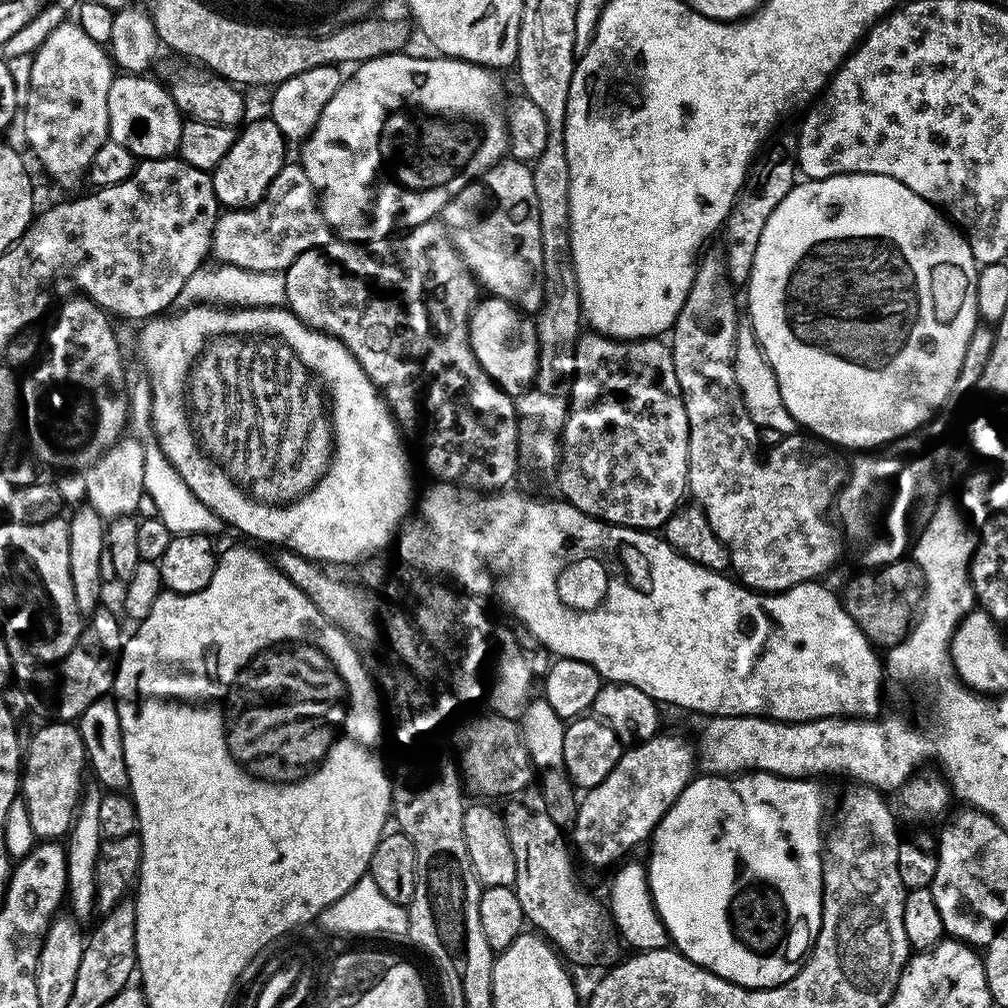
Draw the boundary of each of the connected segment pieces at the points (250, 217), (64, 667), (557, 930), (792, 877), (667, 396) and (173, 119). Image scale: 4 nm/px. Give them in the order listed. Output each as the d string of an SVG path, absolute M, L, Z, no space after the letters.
M285 162L282 170L270 182L266 194L249 208L221 211L212 231L213 257L222 264L246 270L283 273L302 254L334 239L326 218L320 209L316 188L298 162Z
M101 606L87 617L80 641L55 664L45 667L40 676L40 700L53 721L79 721L82 710L98 698L112 692L116 665L122 647L120 624L107 606Z
M520 802L509 803L512 805L503 809L502 815L510 838L510 850L514 854L514 889L525 921L569 965L596 964L600 955L614 955L618 933L613 918L604 904L600 905L590 893L583 892L576 882L572 870L573 853L565 833L564 836L560 833L563 832L561 825L555 824L543 810L531 812L526 805L516 803Z
M741 772L734 776L700 774L684 787L674 806L670 806L668 813L662 817L660 825L650 837L652 853L648 856L648 862L646 861L649 894L671 943L677 952L690 958L690 962L743 988L777 988L779 984L785 984L790 978L794 978L794 974L798 974L800 965L812 950L822 918L822 862L826 823L824 824L824 796L816 783L812 778L791 780L769 772Z
M585 331L576 343L576 373L572 375L572 393L568 399L568 413L564 429L560 435L560 463L556 465L555 487L560 487L559 495L595 520L605 520L607 524L620 524L624 528L660 530L680 507L688 492L688 455L690 454L690 426L686 418L686 406L682 390L678 386L678 374L674 374L672 349L663 339L649 338L625 342L613 336L603 336L600 332Z
M148 74L113 75L108 99L108 135L138 158L163 160L179 153L184 120L171 91L150 77Z

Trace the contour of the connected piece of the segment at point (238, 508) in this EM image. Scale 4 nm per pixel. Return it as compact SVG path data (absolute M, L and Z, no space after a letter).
M201 302L195 306L188 306L183 309L181 316L172 316L173 314L161 314L145 323L144 328L140 332L140 356L144 359L144 368L148 371L148 376L152 379L152 424L156 427L154 433L155 439L163 450L166 458L172 463L172 467L176 469L181 480L186 482L186 486L196 497L199 498L206 506L210 506L215 510L225 525L237 528L240 532L245 532L248 536L253 536L256 540L265 540L268 544L280 544L285 549L304 556L307 560L315 560L328 564L352 564L371 558L384 548L396 536L396 520L400 520L412 508L412 468L408 465L408 456L404 453L404 444L400 441L402 435L401 429L396 423L396 419L392 417L392 411L388 409L388 404L384 400L380 389L373 386L370 378L362 370L362 366L350 354L350 350L346 350L346 346L340 341L335 340L332 336L326 336L322 332L316 331L314 328L308 328L296 317L295 314L288 311L287 307L277 306L275 308L234 308L228 306L209 306L207 303Z

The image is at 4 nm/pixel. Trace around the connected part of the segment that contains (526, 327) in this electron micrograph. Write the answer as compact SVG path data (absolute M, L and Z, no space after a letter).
M491 294L477 299L476 305L472 308L472 313L468 319L468 337L470 338L470 346L472 347L474 358L482 366L482 370L486 370L488 377L503 392L515 398L532 386L532 381L536 378L536 367L538 366L536 326L531 319L522 315L519 308Z

